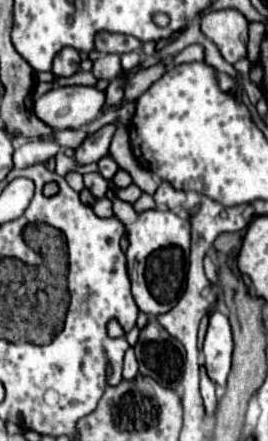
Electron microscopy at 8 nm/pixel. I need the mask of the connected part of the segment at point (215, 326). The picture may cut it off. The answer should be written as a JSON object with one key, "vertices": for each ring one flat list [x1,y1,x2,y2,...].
{"vertices":[[216,310,210,316,206,340,204,340,204,358,208,376,218,384,224,386,228,372,230,372,230,358,232,358,232,330,228,316,222,310]]}

